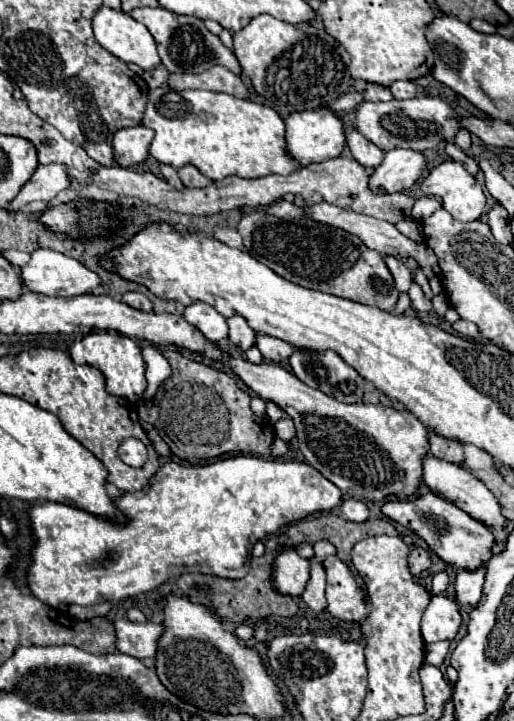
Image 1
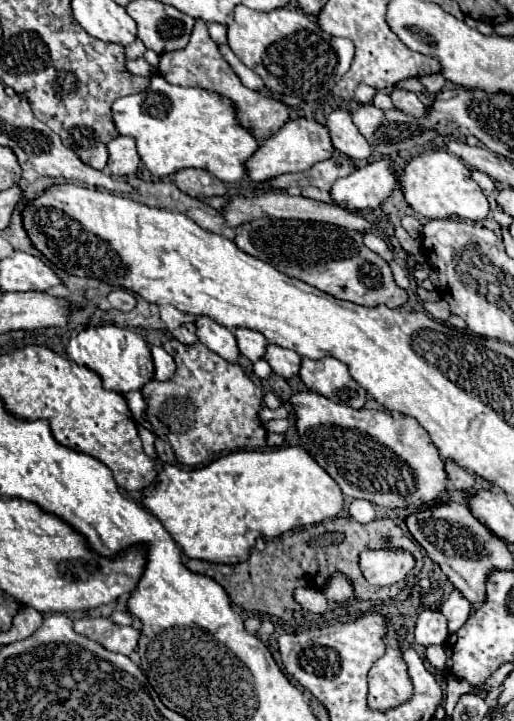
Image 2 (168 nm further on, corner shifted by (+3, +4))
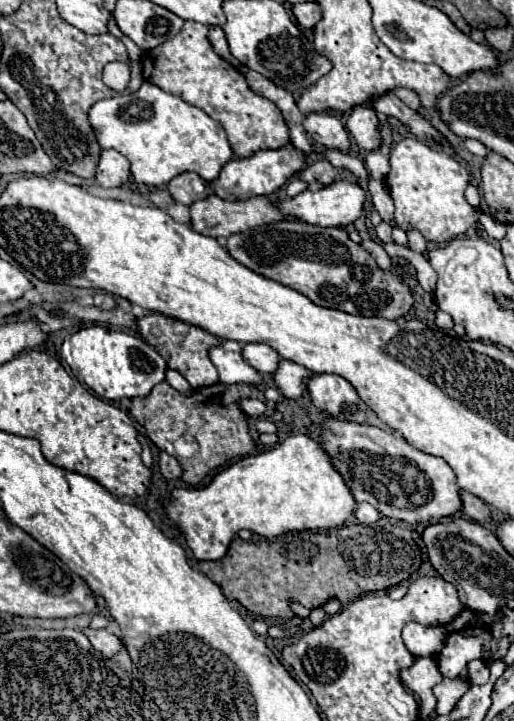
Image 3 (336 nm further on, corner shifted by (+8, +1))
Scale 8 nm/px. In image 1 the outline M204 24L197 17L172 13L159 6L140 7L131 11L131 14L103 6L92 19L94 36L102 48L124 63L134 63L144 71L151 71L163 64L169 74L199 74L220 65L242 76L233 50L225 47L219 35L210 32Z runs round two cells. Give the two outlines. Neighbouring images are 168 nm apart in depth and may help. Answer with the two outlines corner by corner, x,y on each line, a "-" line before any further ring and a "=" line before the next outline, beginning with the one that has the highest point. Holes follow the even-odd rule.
103,6
94,14
92,25
96,41
98,41
106,51
122,59
124,63
134,63
134,65
138,65
138,67
144,71
151,71
151,69
156,69
156,67
161,65
161,59
154,37
152,37
150,31
148,31
142,23
136,21
131,14
=
159,6
134,9
131,11
131,16
142,23
154,37
161,64
167,69
167,73
199,74
220,65
226,67
231,73
242,76
240,64
238,64
233,50
225,47
219,35
210,32
203,20
189,15
172,13
172,11

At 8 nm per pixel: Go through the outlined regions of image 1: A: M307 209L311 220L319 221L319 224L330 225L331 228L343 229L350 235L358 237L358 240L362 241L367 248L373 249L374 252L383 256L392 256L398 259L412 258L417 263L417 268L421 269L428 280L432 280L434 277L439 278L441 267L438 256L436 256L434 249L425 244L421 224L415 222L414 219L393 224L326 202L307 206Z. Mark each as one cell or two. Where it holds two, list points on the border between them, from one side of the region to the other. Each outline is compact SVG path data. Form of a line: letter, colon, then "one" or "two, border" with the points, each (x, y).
A: two, border (395, 224), (403, 234), (415, 240), (422, 240)

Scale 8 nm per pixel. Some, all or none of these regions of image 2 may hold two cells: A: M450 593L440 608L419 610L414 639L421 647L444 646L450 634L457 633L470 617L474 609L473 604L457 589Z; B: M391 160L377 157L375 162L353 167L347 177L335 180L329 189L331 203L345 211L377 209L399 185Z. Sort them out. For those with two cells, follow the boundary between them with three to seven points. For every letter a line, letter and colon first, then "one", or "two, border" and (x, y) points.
A: two, border (436, 609), (446, 618), (447, 632), (449, 634)
B: one

